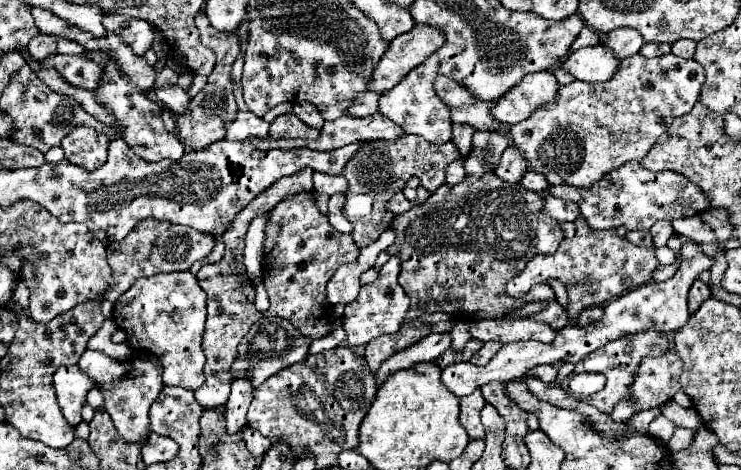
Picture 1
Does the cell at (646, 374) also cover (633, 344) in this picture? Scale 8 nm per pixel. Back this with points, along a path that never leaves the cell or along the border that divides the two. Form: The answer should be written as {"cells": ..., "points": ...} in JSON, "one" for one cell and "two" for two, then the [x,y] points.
{"cells":"two","points":[[610,415],[617,402],[628,398],[628,387],[629,384],[633,383],[639,362],[648,355],[664,355],[671,347]]}

